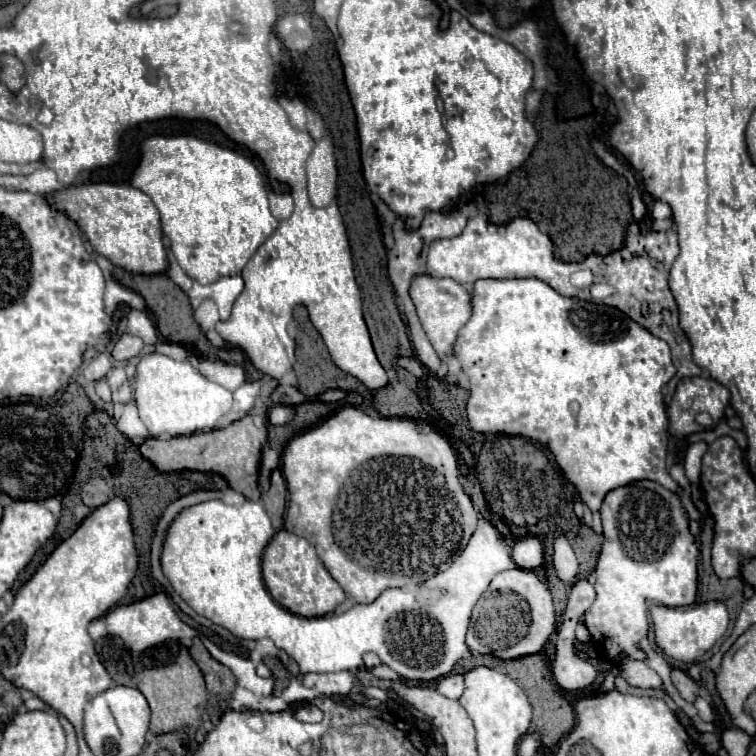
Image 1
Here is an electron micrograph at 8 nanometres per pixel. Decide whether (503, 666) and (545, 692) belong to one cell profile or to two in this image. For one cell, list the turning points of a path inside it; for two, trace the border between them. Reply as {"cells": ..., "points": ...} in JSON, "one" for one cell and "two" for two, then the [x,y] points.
{"cells":"one","points":[[524,675]]}

